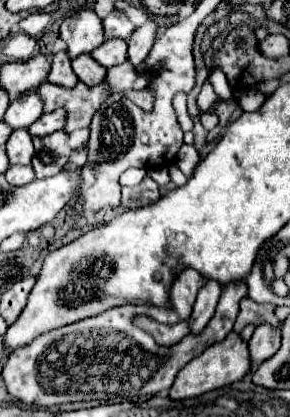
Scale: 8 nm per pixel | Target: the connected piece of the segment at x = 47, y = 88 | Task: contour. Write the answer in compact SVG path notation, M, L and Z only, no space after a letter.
M45 82L39 86L37 94L43 100L43 112L53 112L57 108L65 108L67 112L67 124L65 132L71 134L77 128L85 128L91 124L93 114L99 110L103 100L107 98L107 84L99 86L85 86L83 82L77 82L73 88L55 86L51 82Z

